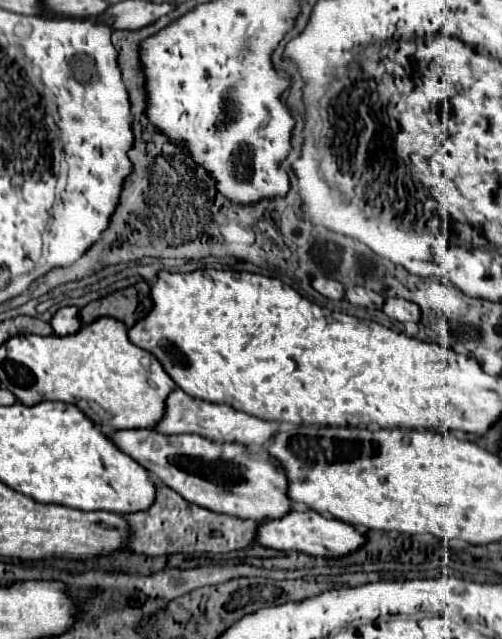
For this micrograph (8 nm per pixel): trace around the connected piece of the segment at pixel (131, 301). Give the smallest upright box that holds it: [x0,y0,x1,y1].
[80,288,148,328]

